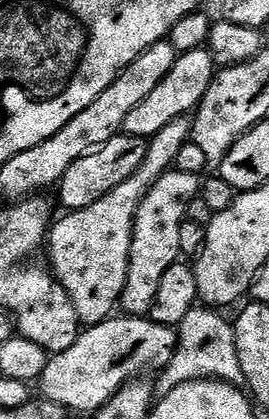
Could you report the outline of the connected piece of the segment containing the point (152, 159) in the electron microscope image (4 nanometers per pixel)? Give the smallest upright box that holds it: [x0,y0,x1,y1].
[48,118,192,328]

